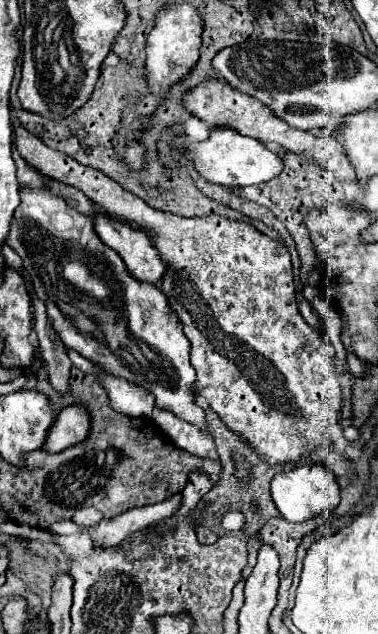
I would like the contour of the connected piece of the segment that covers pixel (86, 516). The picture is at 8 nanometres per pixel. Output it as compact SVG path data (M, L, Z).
M82 507L82 509L78 509L76 513L74 513L74 523L78 523L78 525L94 525L94 523L98 523L100 519L102 519L102 513L100 511L96 511L94 507Z

